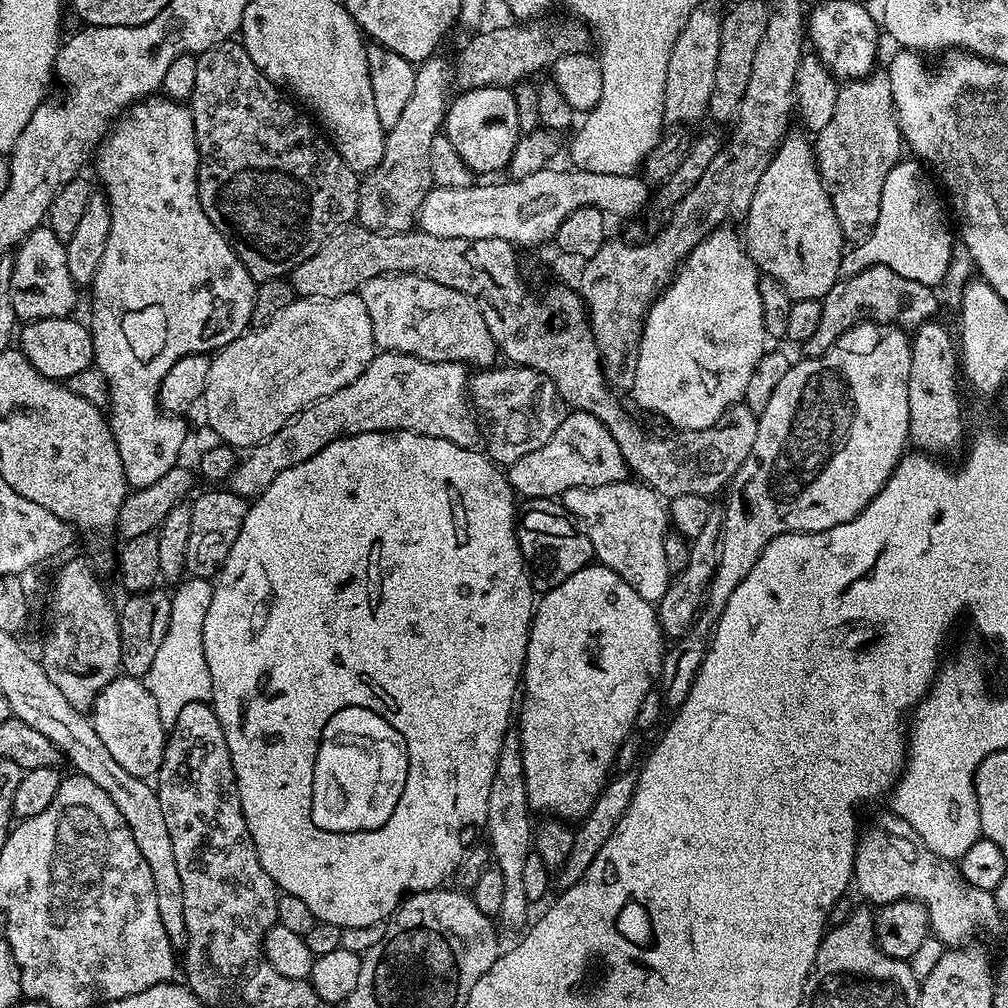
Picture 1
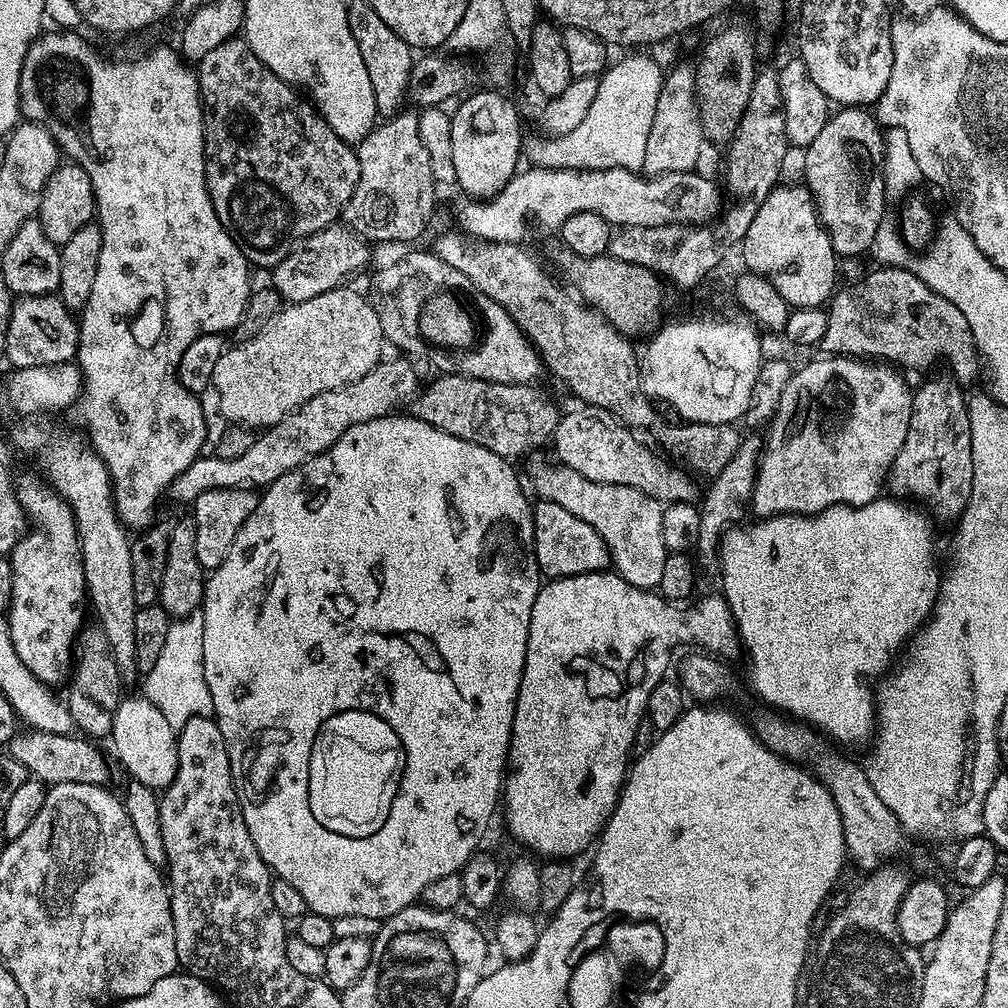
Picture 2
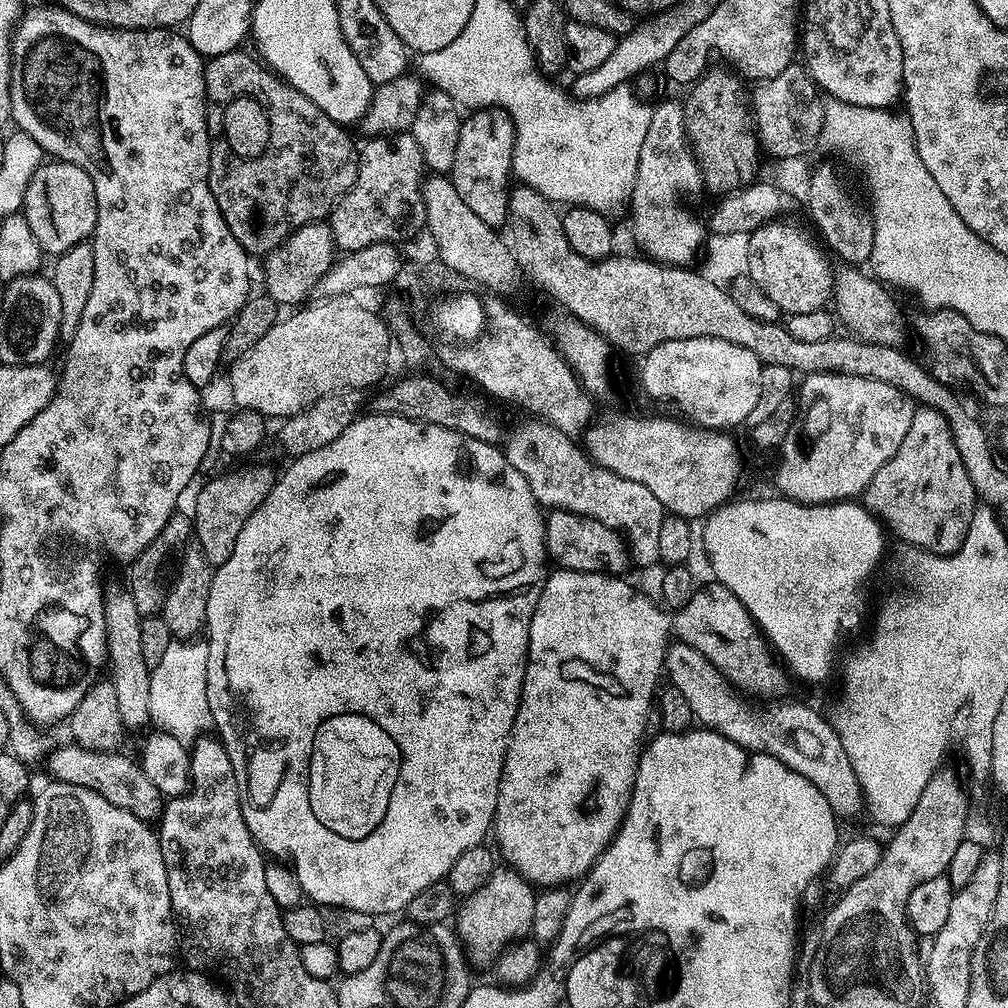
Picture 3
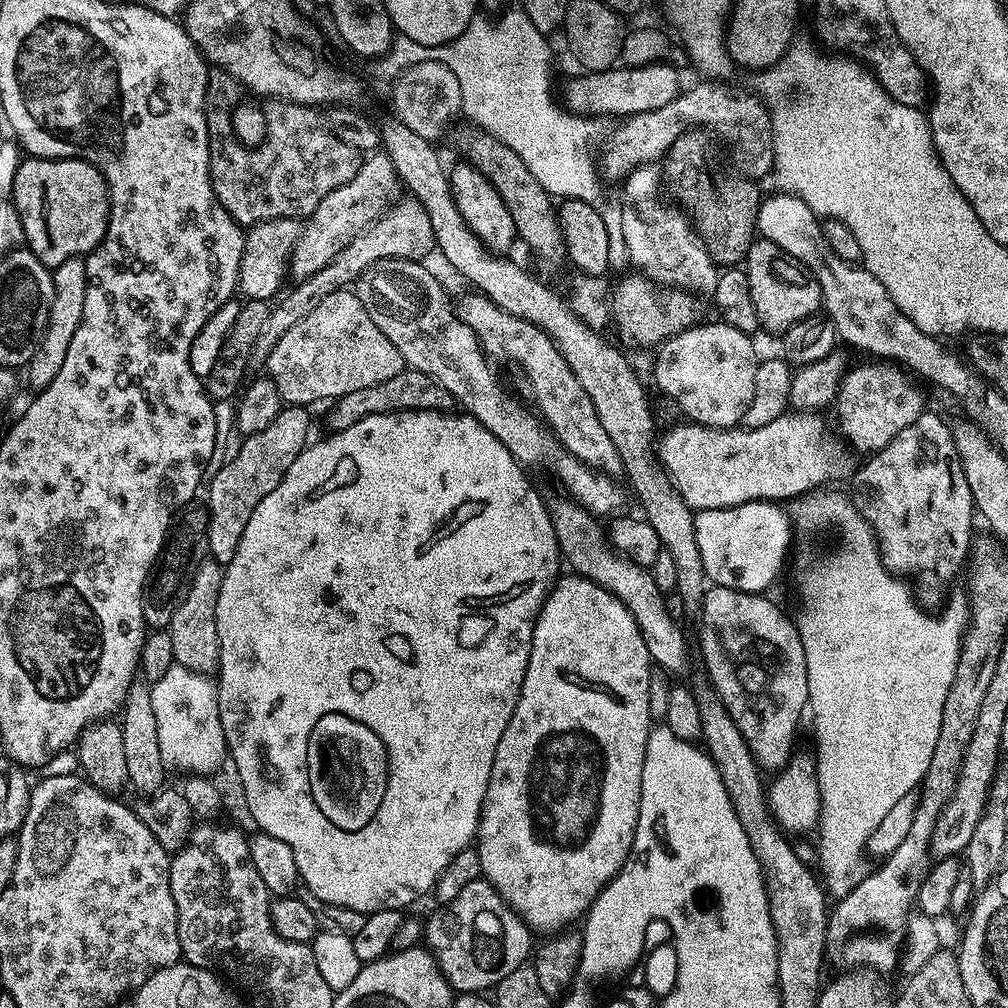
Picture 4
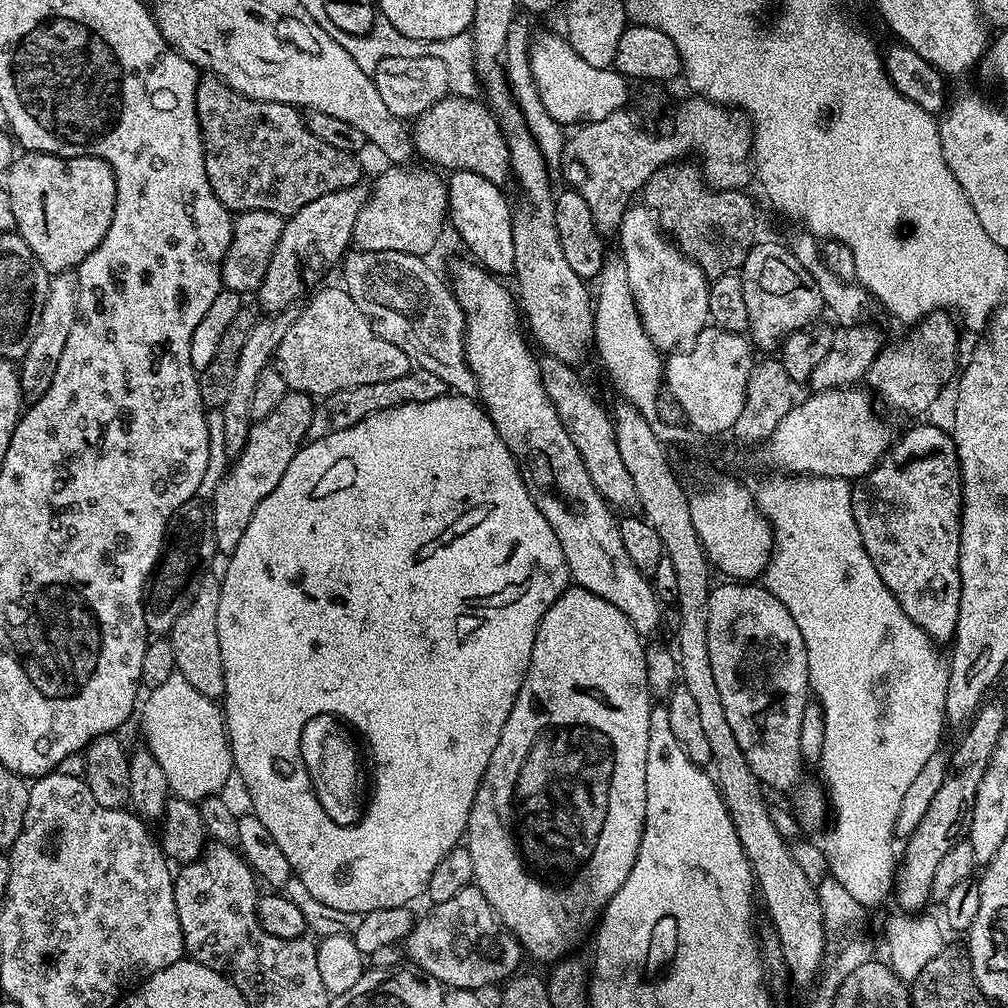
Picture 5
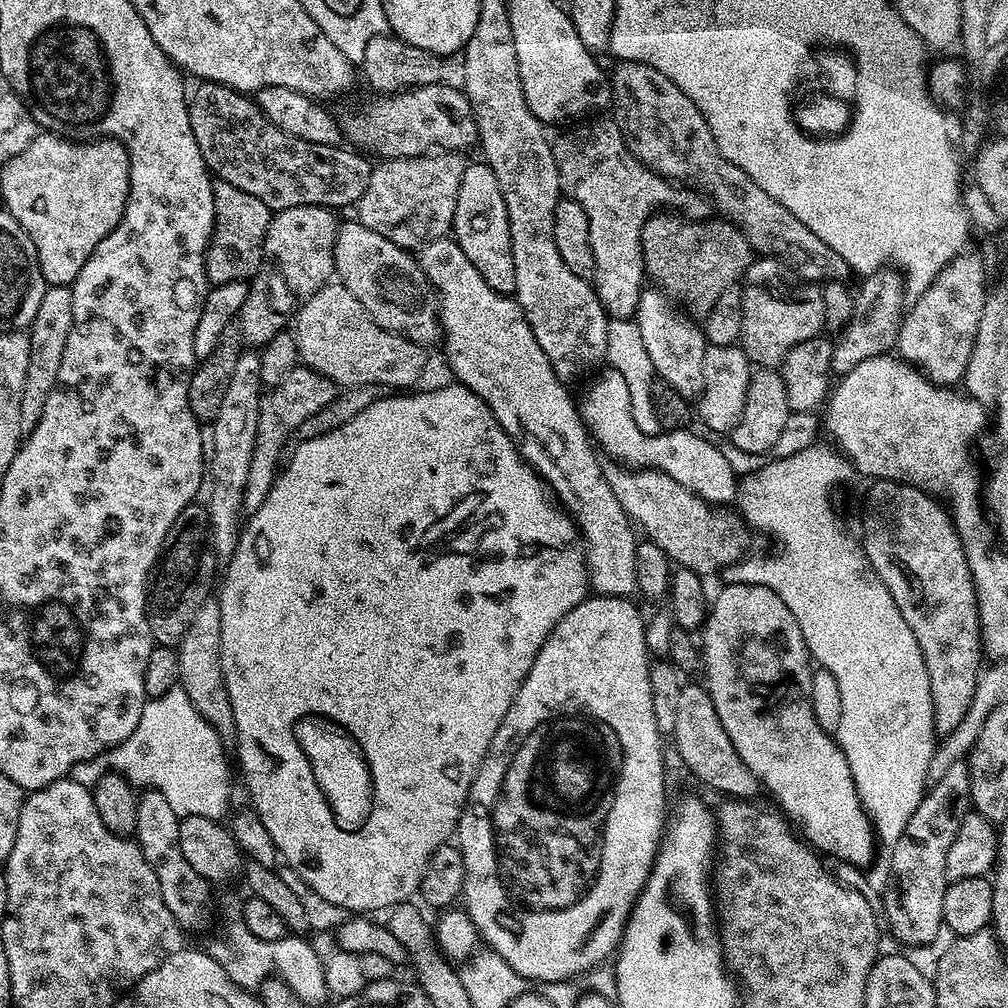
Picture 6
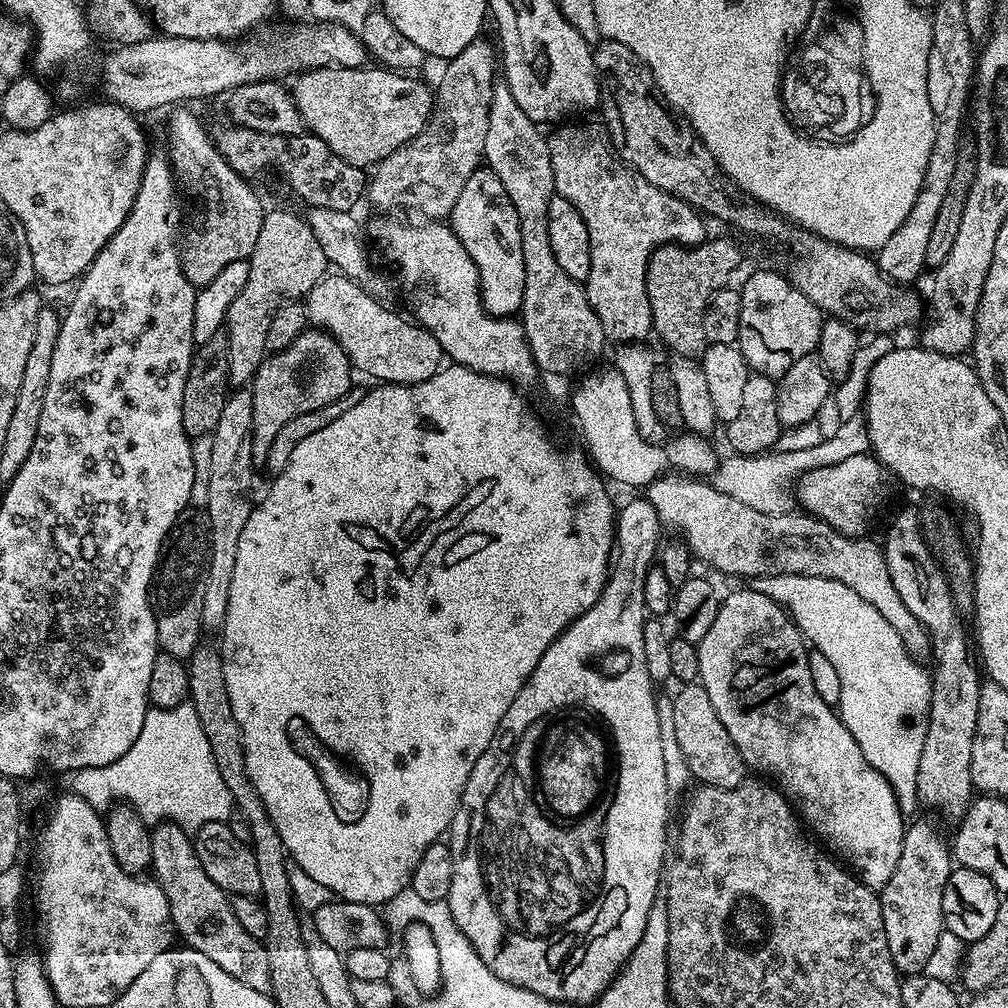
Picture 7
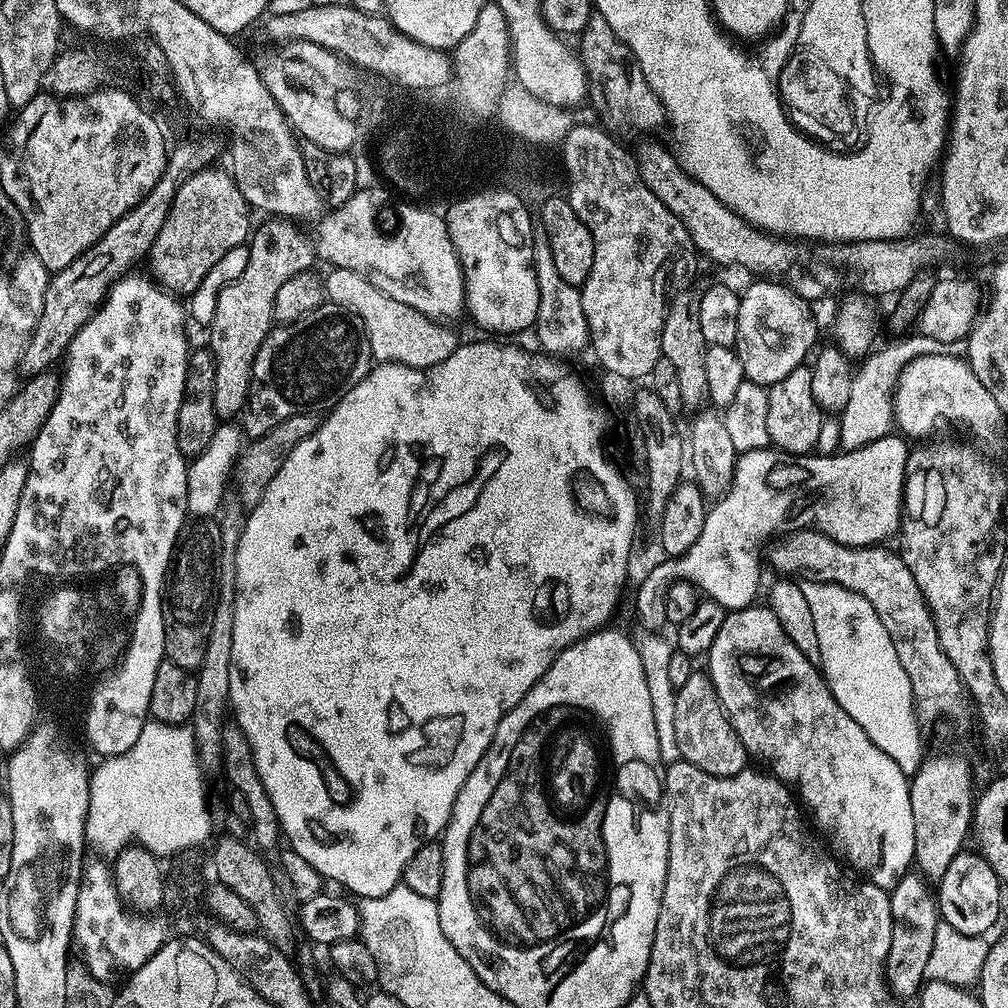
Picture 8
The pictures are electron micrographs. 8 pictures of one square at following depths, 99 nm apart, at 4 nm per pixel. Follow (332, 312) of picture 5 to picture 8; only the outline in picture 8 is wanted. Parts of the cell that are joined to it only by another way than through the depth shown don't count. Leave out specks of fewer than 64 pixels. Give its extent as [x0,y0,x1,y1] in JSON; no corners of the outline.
[323,268,458,368]

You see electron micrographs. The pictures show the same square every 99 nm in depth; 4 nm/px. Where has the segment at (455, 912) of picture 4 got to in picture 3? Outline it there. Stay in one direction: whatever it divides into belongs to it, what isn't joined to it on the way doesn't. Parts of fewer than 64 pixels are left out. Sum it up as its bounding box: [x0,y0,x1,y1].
[454,866,536,969]

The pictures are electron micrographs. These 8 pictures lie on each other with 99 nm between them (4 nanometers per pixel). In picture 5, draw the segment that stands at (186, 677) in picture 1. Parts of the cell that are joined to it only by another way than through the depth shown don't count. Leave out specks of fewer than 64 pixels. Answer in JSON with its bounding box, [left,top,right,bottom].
[142,675,234,802]

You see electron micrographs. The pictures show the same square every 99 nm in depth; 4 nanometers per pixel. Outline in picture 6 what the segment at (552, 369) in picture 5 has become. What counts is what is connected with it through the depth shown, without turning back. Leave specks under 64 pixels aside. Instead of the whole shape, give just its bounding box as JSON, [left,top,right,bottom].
[604,462,748,576]

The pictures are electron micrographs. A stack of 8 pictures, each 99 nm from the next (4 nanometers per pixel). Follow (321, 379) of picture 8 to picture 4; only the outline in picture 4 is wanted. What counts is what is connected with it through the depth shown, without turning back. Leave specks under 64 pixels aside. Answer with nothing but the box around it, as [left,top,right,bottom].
[207,406,309,566]

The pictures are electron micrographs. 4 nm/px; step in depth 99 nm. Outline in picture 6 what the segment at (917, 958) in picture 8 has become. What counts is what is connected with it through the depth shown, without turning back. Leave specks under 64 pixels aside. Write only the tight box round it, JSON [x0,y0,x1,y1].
[882,760,971,949]

